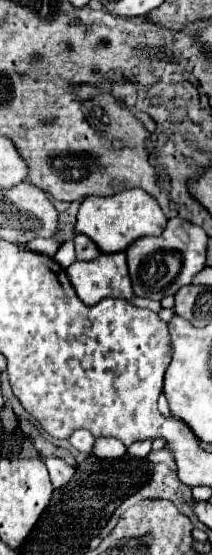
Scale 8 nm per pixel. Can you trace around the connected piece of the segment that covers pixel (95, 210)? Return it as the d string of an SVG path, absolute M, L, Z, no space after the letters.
M127 189L113 197L87 197L79 207L75 229L77 233L91 237L91 241L97 243L101 253L117 253L125 251L133 241L141 237L161 235L165 225L167 219L163 211L159 211L159 205L155 205L155 201L151 201L145 191Z

